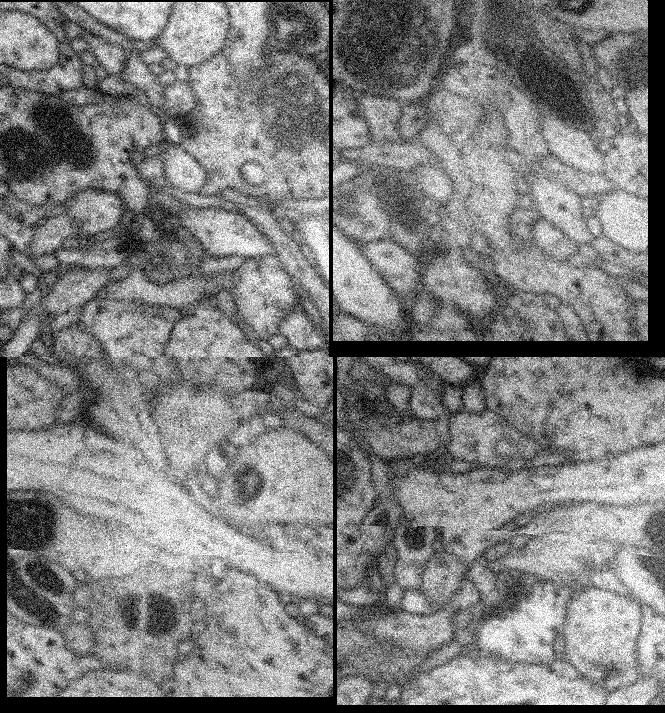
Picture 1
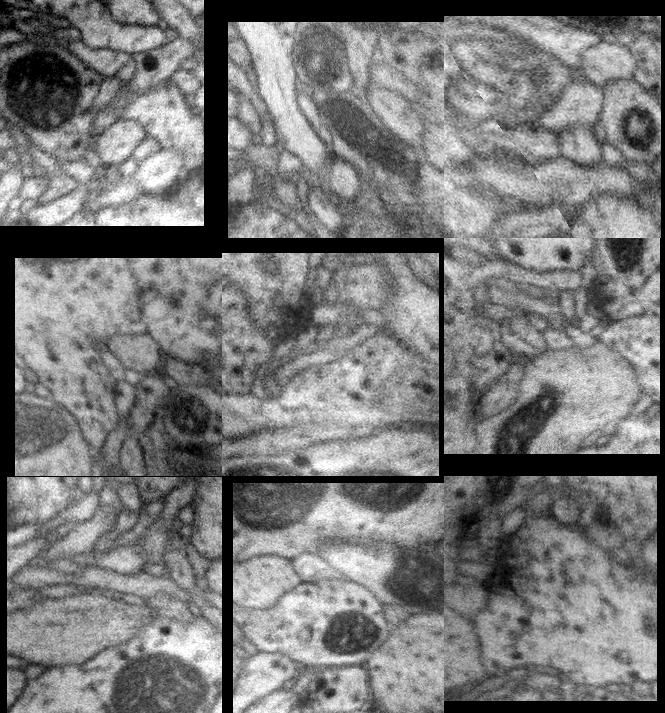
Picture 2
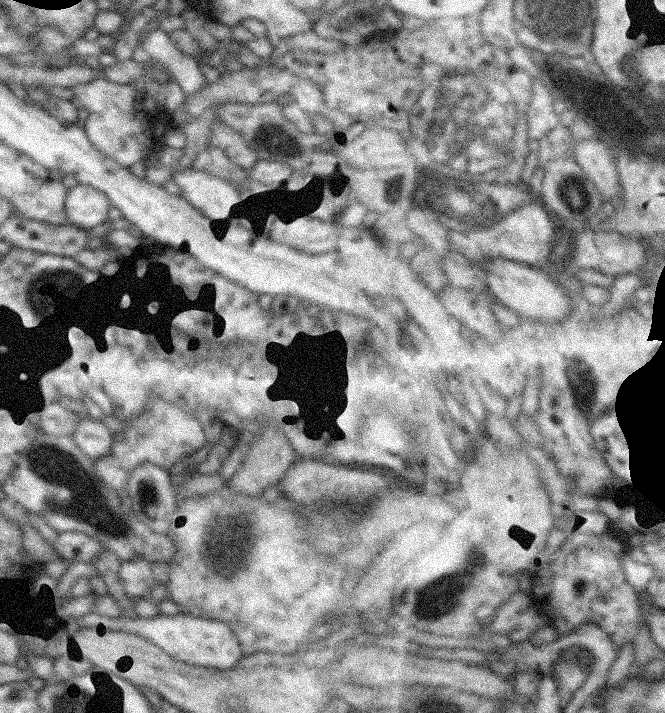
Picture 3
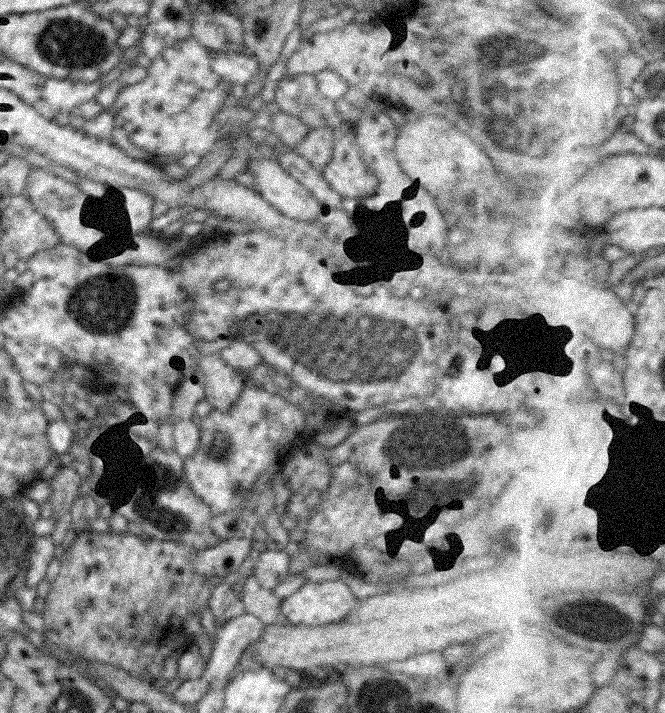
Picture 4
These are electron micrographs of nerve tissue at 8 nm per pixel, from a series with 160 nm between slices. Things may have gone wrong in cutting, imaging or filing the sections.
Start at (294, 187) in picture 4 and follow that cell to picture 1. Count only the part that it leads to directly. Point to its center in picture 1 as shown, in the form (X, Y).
(183, 172)

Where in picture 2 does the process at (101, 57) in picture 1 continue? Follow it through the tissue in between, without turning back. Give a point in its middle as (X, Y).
(127, 7)

